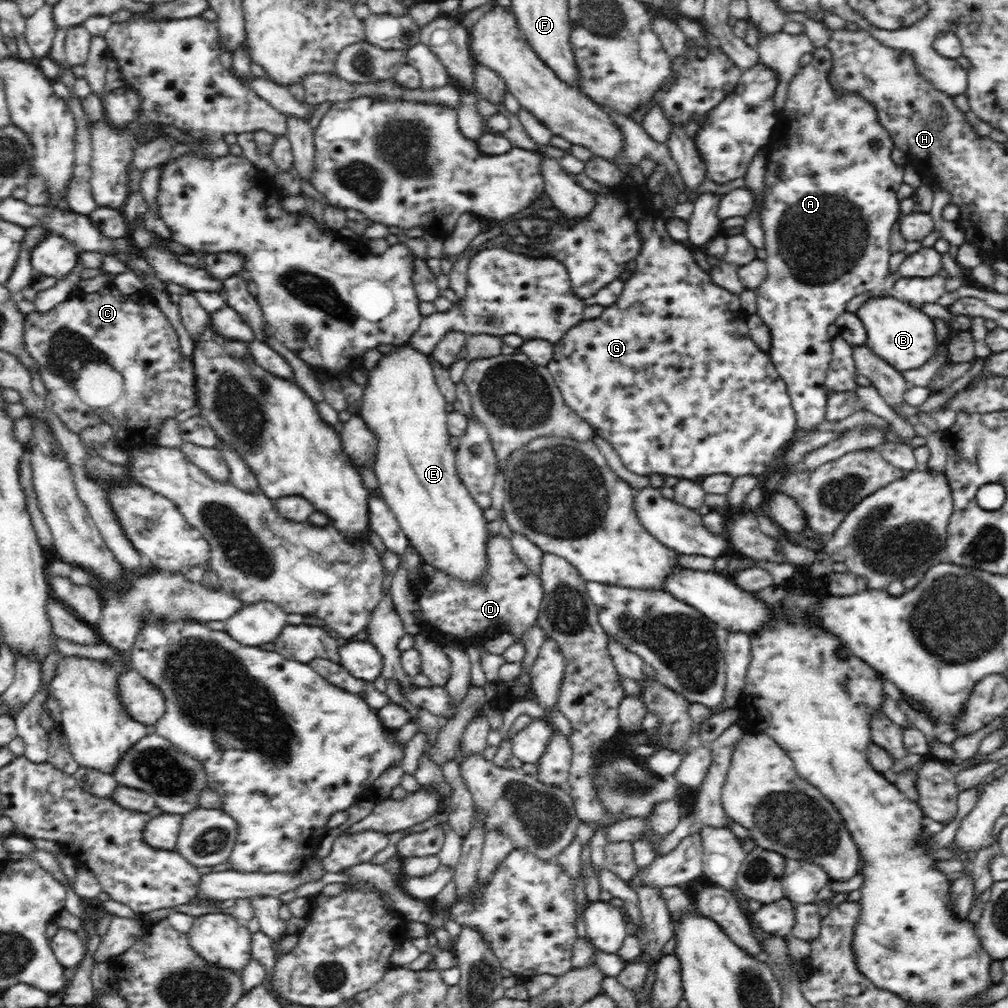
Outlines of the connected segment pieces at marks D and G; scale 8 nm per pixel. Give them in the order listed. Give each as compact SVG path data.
M501 534L491 537L488 535L485 545L485 562L487 562L486 568L480 576L476 576L476 580L461 580L443 570L443 572L436 572L436 576L430 582L426 582L426 588L420 588L422 596L418 596L418 604L430 626L434 626L446 634L458 636L462 640L474 640L476 636L490 638L498 632L516 634L520 638L522 632L537 622L543 598L541 579L518 558L510 539Z
M648 216L638 224L638 231L643 234L645 244L635 258L636 266L631 276L624 281L623 291L613 303L604 307L602 314L590 320L579 321L565 332L562 340L553 344L552 360L547 368L552 373L566 404L582 417L594 430L595 434L606 439L620 455L624 467L640 476L660 474L677 479L699 480L709 475L758 476L774 464L776 454L794 441L797 423L796 411L791 405L787 386L778 374L777 368L769 357L751 339L749 335L749 314L742 308L740 297L713 283L710 273L704 271L694 260L693 251L677 243L666 231L665 218Z

